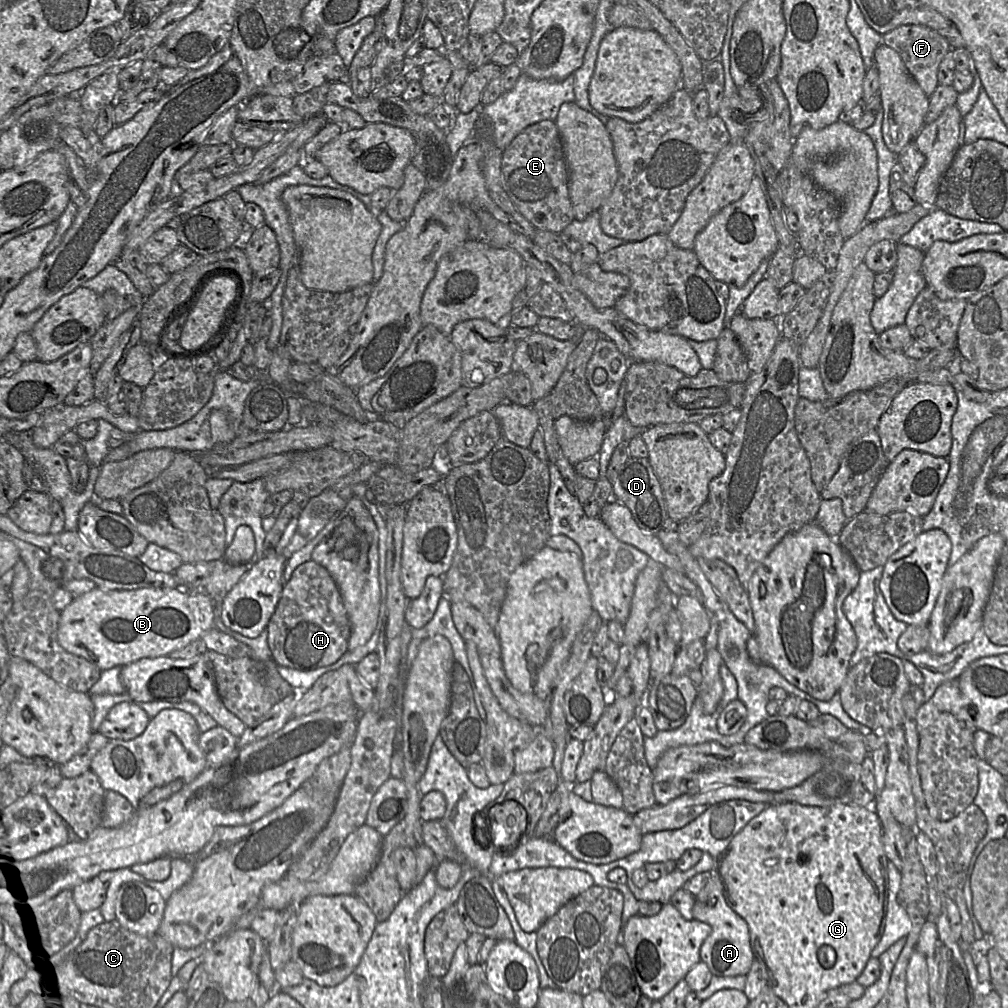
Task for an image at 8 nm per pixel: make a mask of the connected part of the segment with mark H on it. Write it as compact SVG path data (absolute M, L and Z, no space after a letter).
M309 560L294 569L282 588L267 633L271 656L278 666L312 671L334 664L345 654L351 625L339 589L323 566Z

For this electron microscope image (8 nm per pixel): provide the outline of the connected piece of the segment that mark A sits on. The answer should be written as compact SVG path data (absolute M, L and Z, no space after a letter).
M715 888L715 890L710 890L701 901L695 899L692 915L693 919L711 927L711 933L700 947L700 961L708 966L712 975L719 977L747 975L754 960L748 925L729 907L723 892Z

